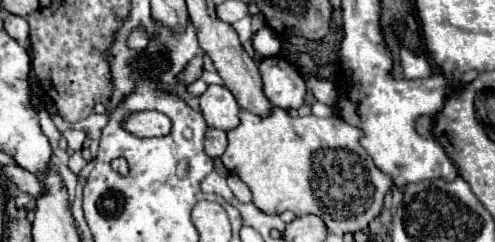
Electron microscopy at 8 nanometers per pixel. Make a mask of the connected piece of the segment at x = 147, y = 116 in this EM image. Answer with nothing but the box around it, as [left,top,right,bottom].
[123,110,171,138]

